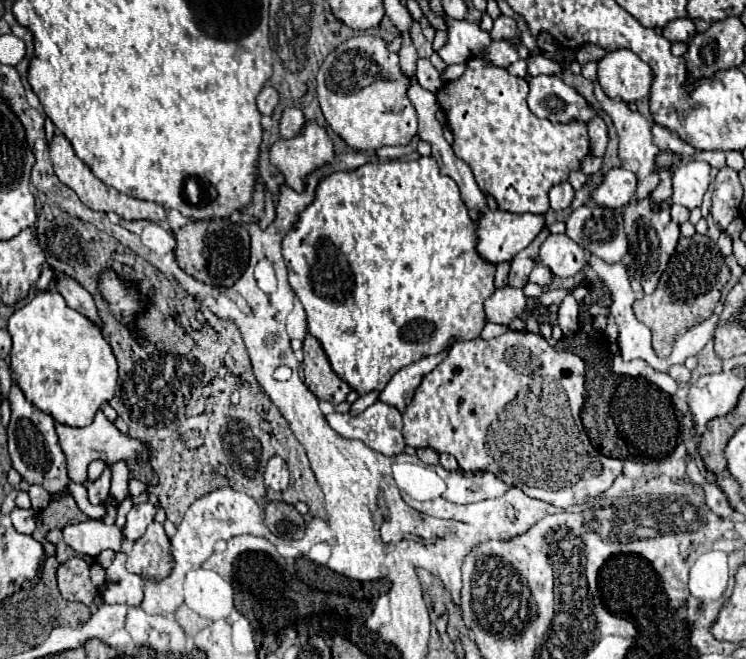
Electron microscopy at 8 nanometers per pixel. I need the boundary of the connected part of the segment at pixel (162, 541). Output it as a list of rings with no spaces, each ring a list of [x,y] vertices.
[[[153,521],[145,535],[135,541],[127,557],[127,569],[145,579],[161,579],[169,573],[169,537],[161,523]]]

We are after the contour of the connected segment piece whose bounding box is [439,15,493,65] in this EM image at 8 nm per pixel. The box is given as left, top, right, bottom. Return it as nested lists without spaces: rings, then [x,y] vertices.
[[[441,15],[441,17],[447,25],[449,41],[443,49],[439,49],[439,55],[447,65],[465,63],[467,57],[477,55],[479,51],[483,51],[485,47],[491,45],[491,41],[493,41],[491,35],[487,31],[483,31],[477,23],[455,21],[447,15]]]

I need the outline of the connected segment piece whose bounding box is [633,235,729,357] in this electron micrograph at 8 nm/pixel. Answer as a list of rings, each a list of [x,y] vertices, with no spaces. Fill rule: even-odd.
[[[707,235],[679,237],[677,249],[669,259],[669,265],[663,271],[657,289],[651,295],[643,295],[633,303],[635,317],[651,329],[653,349],[657,357],[667,357],[671,353],[675,335],[687,331],[693,323],[699,323],[701,319],[713,315],[725,279],[729,279],[725,269],[725,257],[721,255],[717,243],[711,237]],[[723,271],[725,275],[721,277]]]

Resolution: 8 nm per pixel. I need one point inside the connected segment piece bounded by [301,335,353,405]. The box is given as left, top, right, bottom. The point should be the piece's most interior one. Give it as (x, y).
(317, 373)

